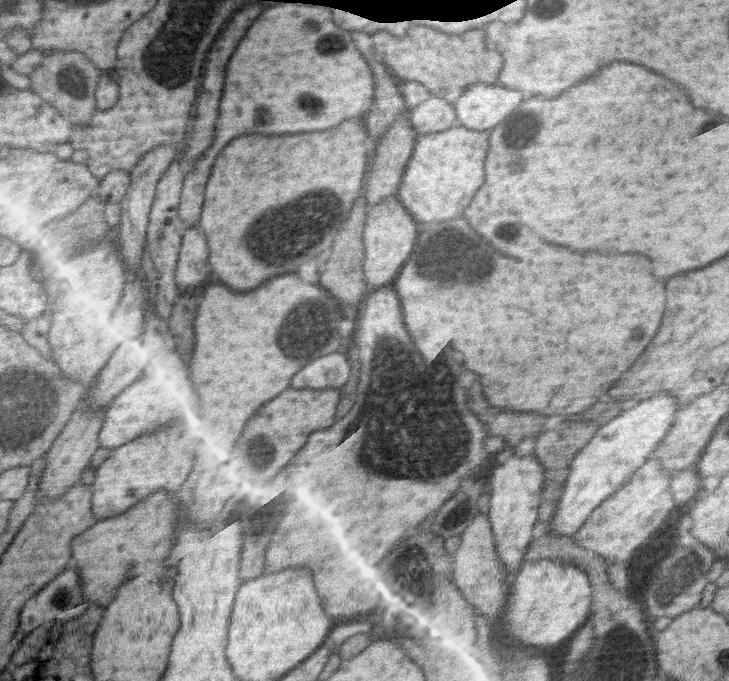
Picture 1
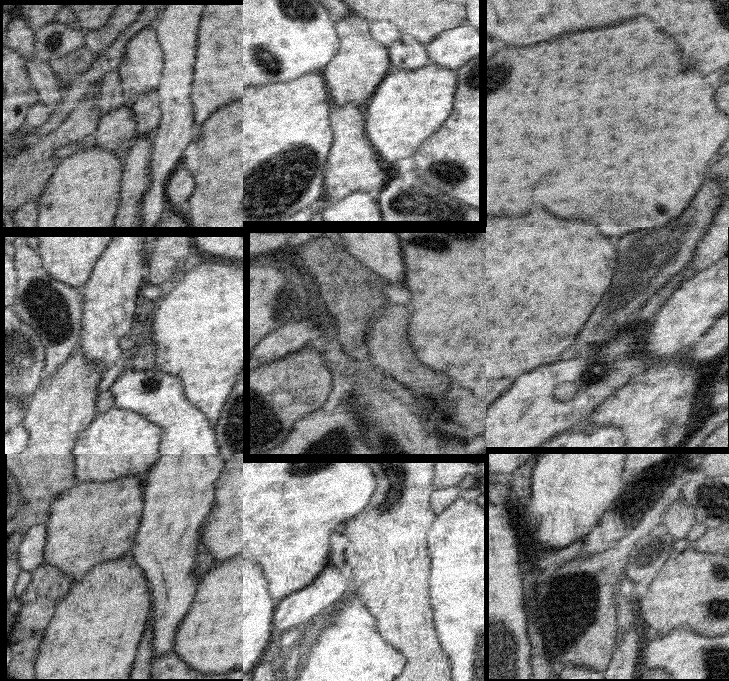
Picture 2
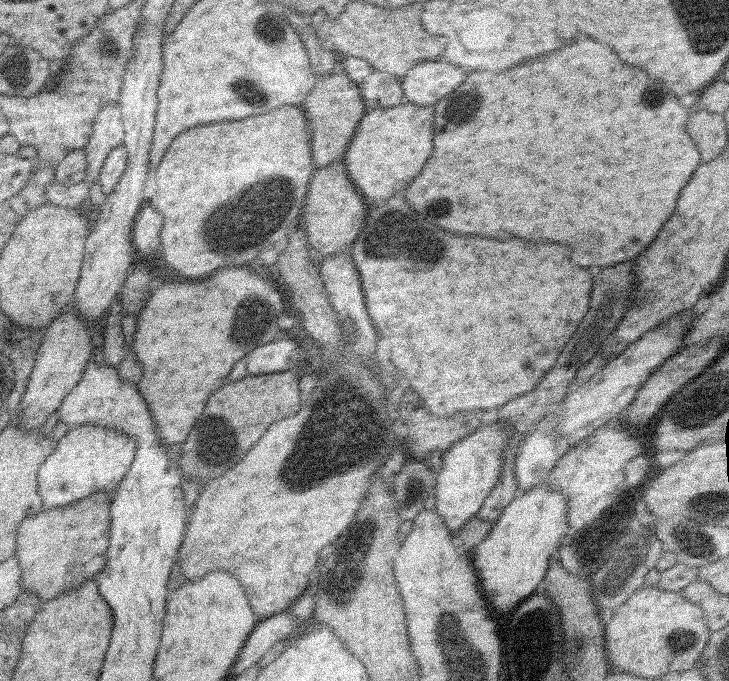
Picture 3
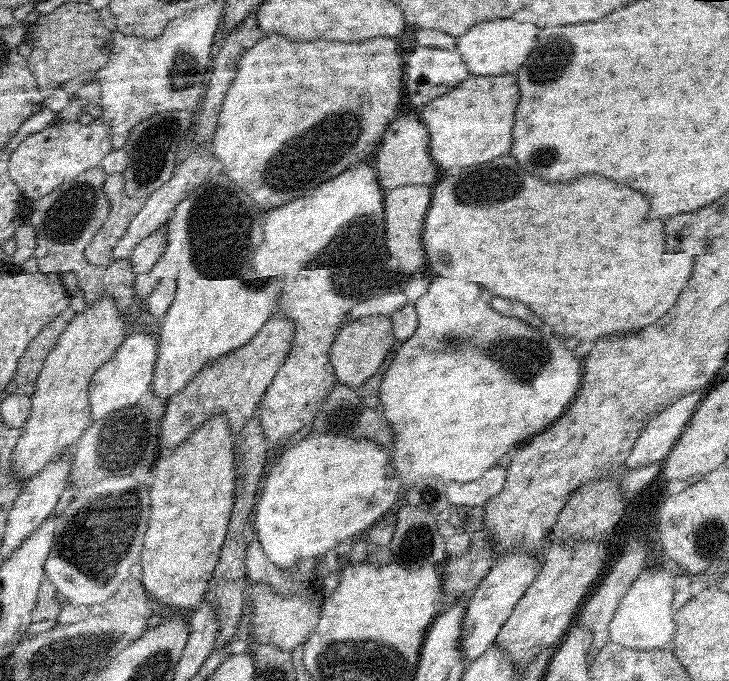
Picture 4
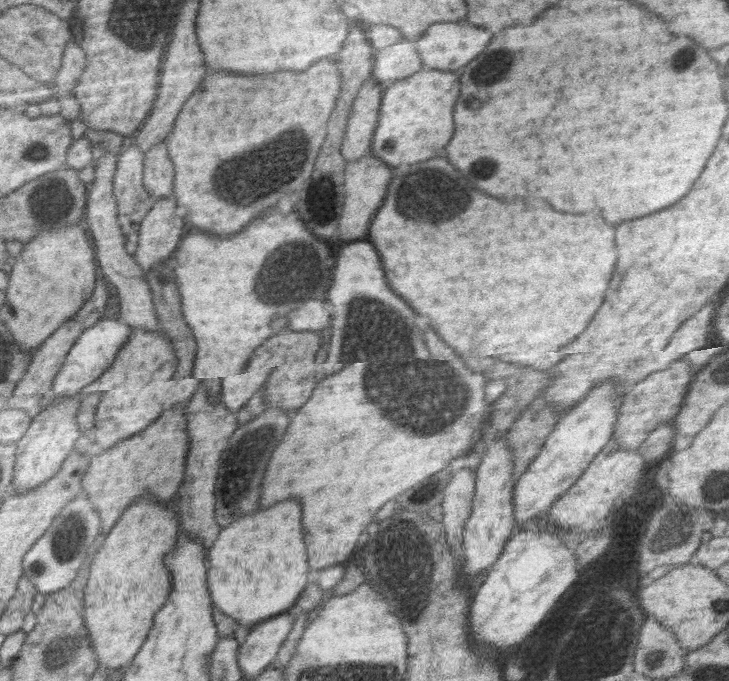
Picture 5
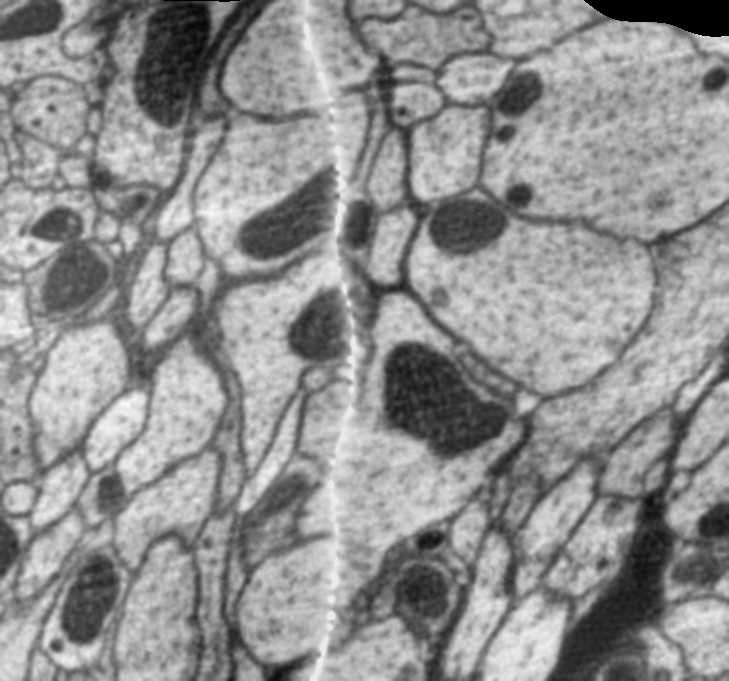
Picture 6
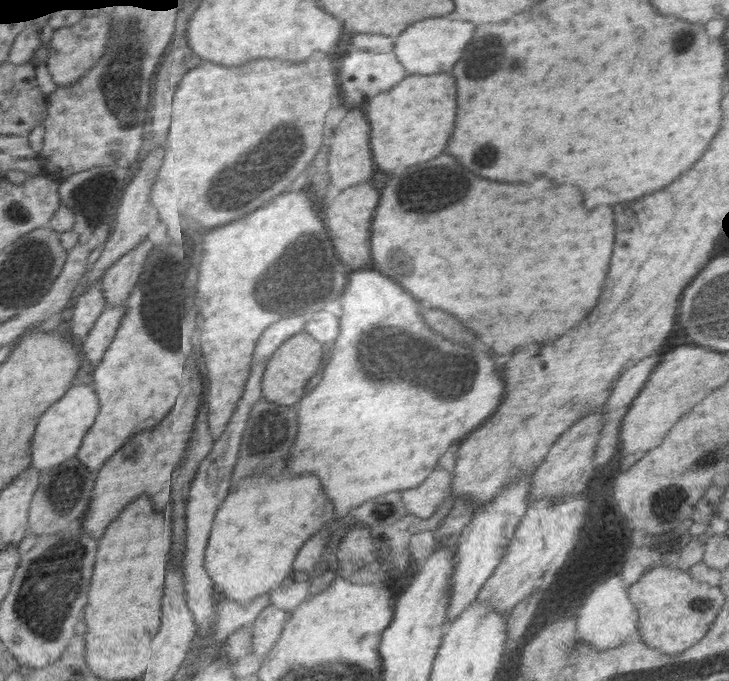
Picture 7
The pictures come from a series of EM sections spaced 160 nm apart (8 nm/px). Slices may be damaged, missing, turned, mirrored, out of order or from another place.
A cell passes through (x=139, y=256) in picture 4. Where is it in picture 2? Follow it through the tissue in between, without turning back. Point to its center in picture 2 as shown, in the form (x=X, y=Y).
(x=251, y=23)

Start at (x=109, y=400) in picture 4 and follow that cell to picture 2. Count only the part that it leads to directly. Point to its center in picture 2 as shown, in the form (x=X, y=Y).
(x=180, y=491)

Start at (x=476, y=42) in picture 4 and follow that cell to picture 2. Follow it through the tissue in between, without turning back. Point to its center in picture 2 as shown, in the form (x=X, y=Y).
(x=452, y=48)

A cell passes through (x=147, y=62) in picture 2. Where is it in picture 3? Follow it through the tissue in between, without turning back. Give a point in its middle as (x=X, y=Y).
(x=109, y=131)

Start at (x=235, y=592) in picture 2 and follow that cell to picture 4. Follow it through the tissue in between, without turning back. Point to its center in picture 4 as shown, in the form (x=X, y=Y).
(x=326, y=488)

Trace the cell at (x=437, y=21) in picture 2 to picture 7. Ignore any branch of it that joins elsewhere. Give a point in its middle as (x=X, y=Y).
(x=364, y=8)

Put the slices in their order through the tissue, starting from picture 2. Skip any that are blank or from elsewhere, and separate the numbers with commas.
2, 3, 1, 5, 6, 7, 4

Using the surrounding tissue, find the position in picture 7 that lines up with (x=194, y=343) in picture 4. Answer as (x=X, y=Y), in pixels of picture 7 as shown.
(x=125, y=400)

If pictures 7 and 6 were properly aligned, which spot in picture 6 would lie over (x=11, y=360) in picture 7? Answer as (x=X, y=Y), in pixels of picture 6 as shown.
(x=54, y=372)

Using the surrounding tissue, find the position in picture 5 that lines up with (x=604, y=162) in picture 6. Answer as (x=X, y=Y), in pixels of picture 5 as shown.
(x=577, y=133)

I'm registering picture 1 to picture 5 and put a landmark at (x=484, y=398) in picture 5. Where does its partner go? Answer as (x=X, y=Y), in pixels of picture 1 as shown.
(x=499, y=439)

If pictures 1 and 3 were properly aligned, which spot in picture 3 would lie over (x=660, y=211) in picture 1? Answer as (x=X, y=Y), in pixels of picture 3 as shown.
(x=588, y=196)

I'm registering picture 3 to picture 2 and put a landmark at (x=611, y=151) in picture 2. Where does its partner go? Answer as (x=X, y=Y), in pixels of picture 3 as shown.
(x=577, y=182)

